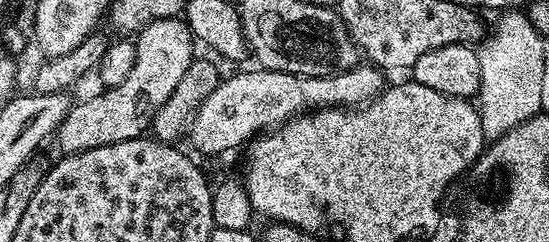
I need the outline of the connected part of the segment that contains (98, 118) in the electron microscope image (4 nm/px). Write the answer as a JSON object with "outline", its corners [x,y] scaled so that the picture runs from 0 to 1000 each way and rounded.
{"outline":[[[332,70],[277,87],[250,132],[248,161],[251,182],[244,194],[244,264],[239,269],[237,298],[202,376],[186,376],[151,426],[137,421],[120,471],[117,504],[107,508],[102,579],[106,574],[106,607],[115,645],[137,640],[189,599],[211,599],[219,583],[260,570],[275,537],[281,471],[313,401],[321,351],[328,351],[328,331],[335,322],[335,302],[342,302],[342,269],[357,240],[355,153]]]}

